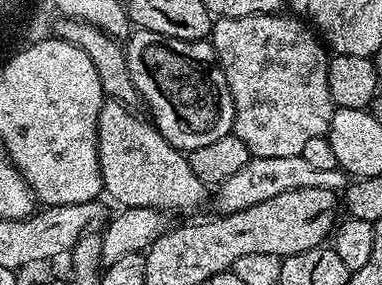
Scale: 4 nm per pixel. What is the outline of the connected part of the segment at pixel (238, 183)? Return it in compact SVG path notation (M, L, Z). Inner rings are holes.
M290 156L289 158L261 158L254 157L233 178L218 185L215 196L215 204L219 207L220 213L240 212L249 206L257 206L265 202L265 198L277 198L277 194L285 194L285 190L309 190L320 188L329 190L336 194L342 193L347 187L349 177L342 168L336 167L333 170L316 170L310 162L305 162L303 156Z

